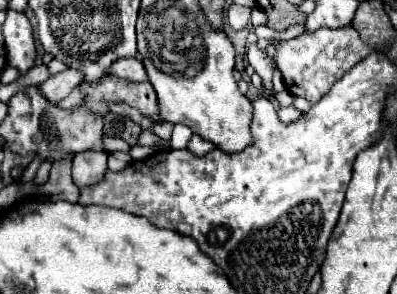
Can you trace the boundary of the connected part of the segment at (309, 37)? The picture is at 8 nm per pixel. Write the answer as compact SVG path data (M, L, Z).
M344 26L344 28L336 28L336 30L322 28L322 30L316 30L312 34L302 34L294 40L283 41L282 44L278 44L275 61L277 66L280 66L286 90L292 96L302 96L310 104L316 104L352 66L356 66L360 60L364 60L370 52L372 52L372 48L360 40L360 36L356 34L356 30L352 26Z

